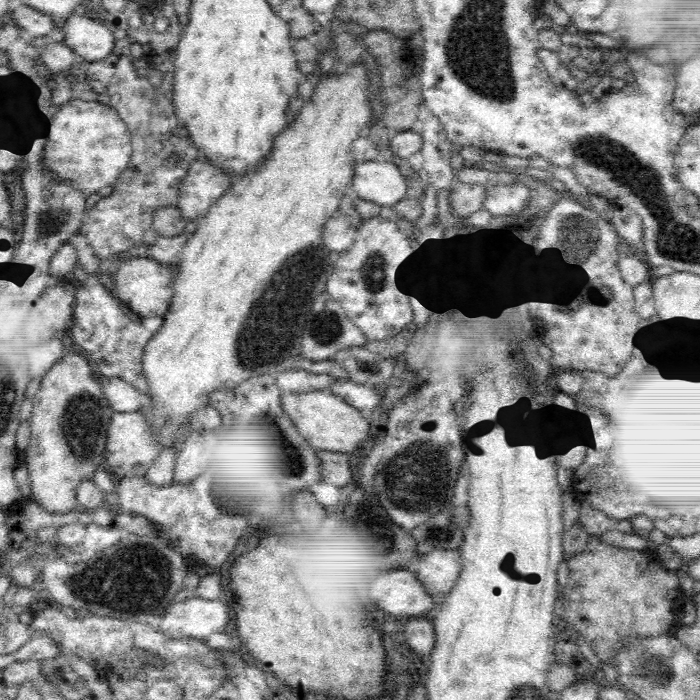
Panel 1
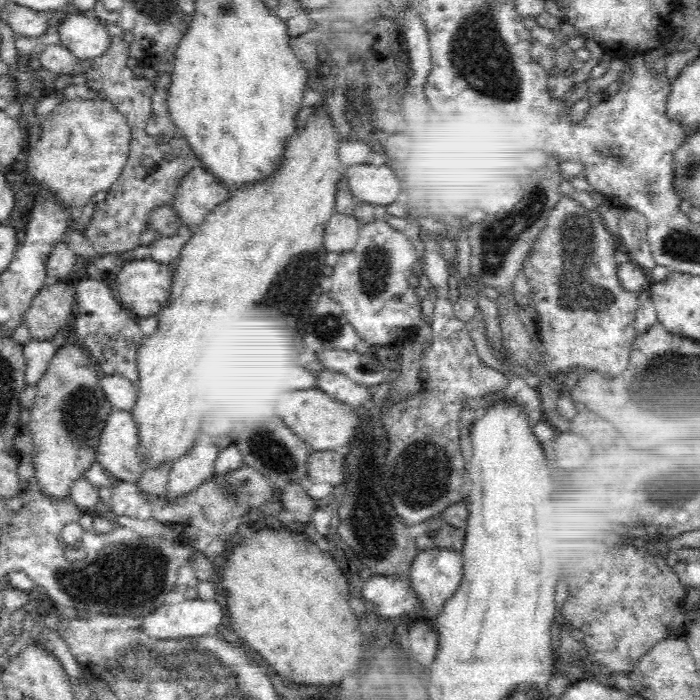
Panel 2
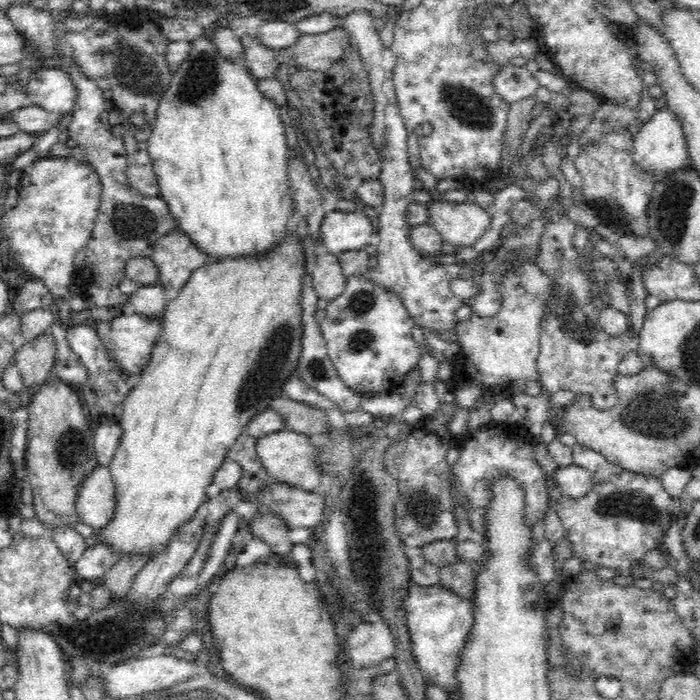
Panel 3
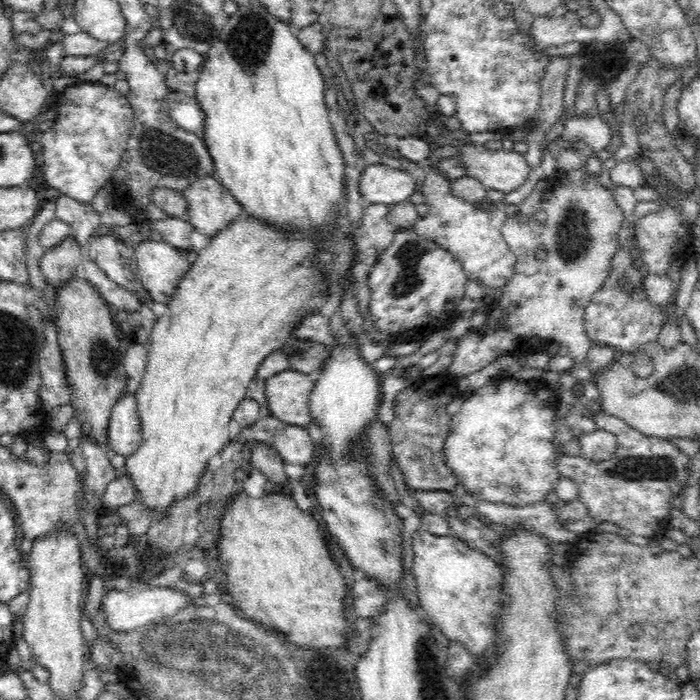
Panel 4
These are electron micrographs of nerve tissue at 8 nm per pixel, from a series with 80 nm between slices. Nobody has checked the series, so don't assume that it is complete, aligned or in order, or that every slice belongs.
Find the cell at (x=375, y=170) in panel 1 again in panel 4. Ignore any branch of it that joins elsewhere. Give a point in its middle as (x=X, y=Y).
(x=382, y=185)

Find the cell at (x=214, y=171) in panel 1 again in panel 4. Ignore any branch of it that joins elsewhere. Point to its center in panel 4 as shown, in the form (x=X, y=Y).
(x=211, y=206)

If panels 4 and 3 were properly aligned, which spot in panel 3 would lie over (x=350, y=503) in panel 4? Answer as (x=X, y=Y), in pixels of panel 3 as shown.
(x=349, y=560)

